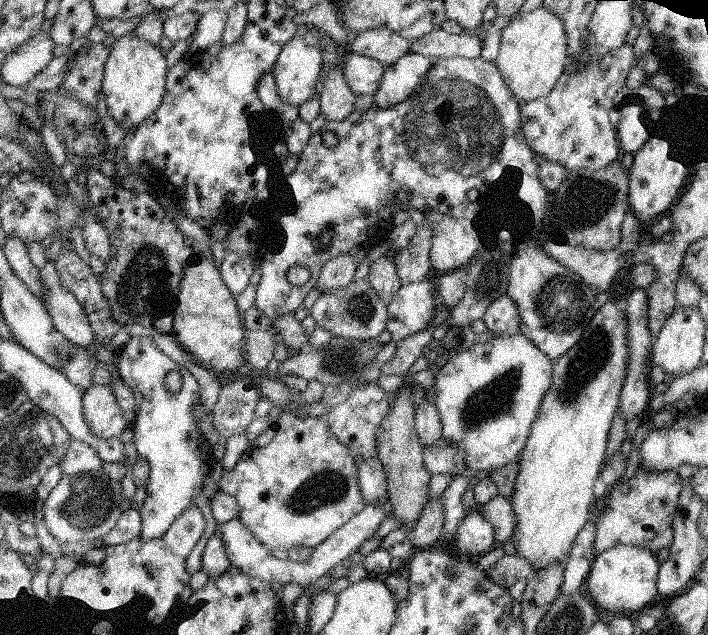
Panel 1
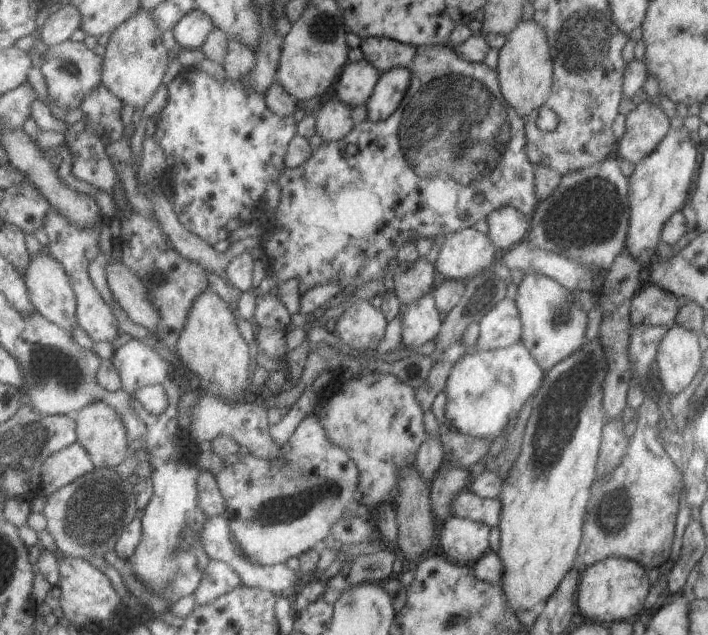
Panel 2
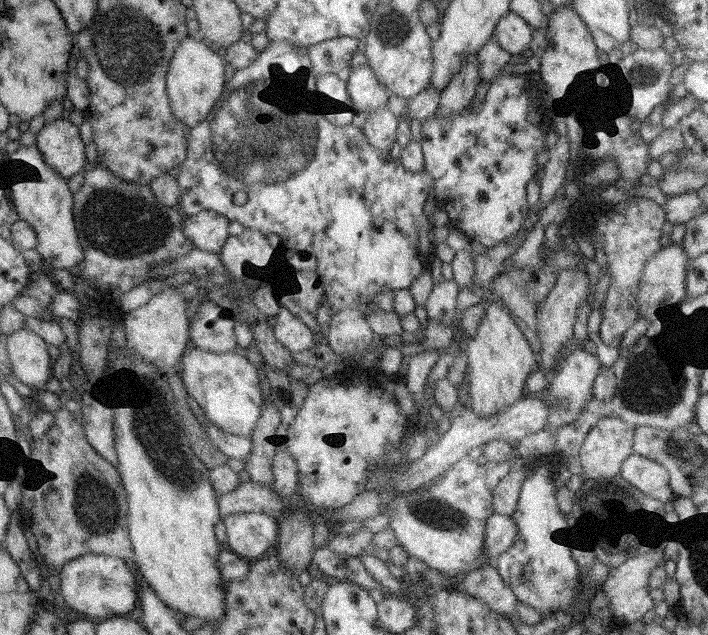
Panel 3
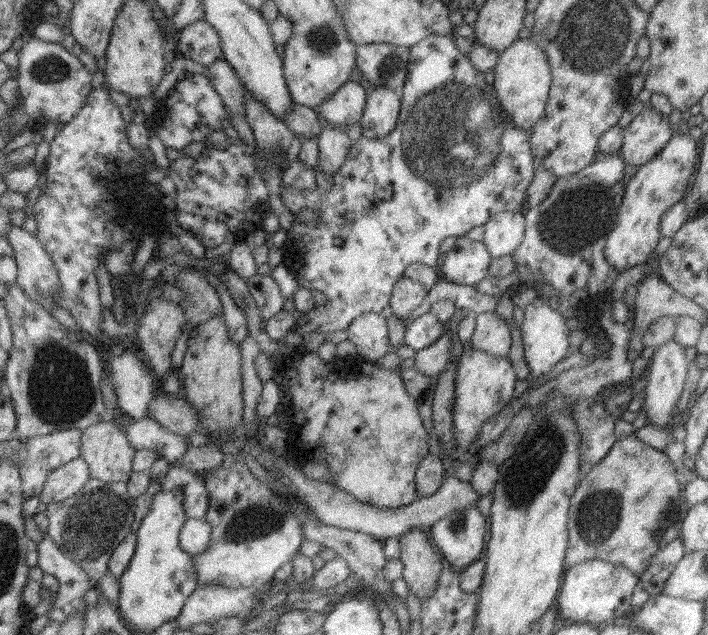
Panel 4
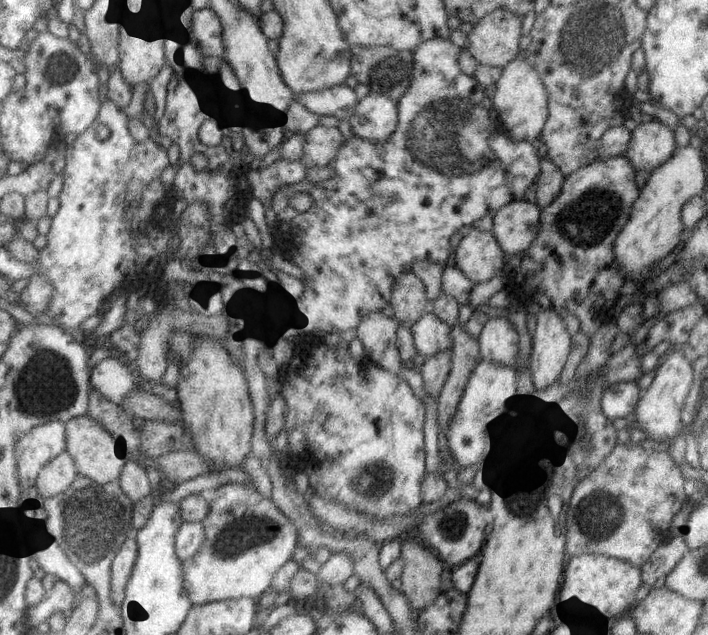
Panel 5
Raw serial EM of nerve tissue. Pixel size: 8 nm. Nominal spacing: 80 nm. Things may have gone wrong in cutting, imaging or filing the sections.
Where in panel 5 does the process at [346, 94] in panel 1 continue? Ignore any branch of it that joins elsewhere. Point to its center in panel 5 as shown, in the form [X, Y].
[322, 144]

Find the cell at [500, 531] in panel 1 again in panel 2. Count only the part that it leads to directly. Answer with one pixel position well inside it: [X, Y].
[466, 505]

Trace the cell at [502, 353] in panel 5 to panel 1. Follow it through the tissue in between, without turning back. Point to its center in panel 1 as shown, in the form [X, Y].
[502, 319]

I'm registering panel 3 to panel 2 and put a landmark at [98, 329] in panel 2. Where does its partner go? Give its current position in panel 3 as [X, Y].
[610, 332]

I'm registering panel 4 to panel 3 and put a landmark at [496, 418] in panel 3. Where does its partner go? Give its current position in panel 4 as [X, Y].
[218, 417]

